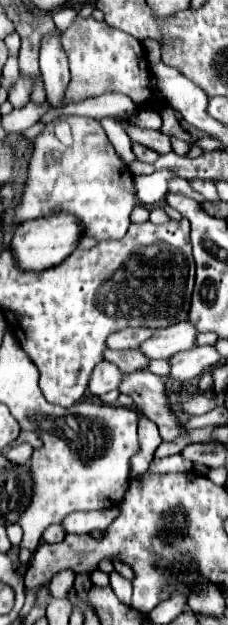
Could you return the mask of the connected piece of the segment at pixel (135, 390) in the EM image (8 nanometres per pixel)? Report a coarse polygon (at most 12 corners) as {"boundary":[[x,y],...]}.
{"boundary":[[149,370],[125,374],[119,392],[173,442],[187,434],[167,386]]}

